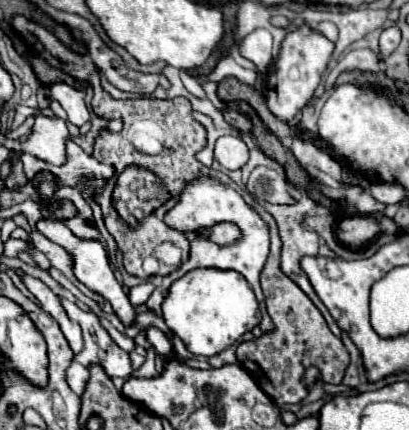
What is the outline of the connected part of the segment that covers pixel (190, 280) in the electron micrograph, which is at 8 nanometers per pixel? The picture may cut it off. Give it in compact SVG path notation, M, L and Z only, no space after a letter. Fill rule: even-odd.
M191 270L175 280L163 302L163 320L195 356L215 356L261 322L251 286L233 270Z

